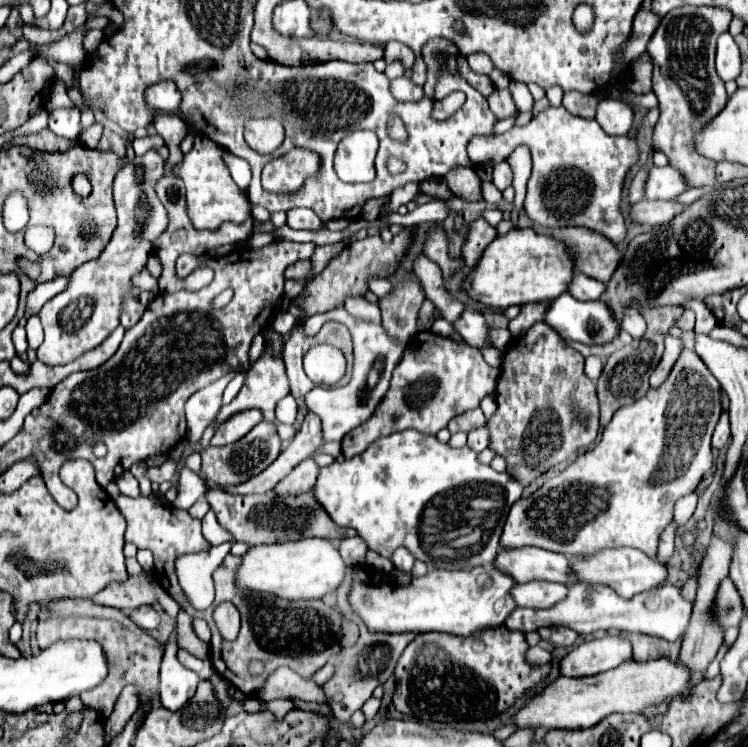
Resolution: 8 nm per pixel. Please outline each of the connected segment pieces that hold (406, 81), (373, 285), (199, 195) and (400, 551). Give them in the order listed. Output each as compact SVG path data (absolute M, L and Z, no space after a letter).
M405 76L391 80L391 92L399 102L417 102L423 98L423 86L413 84L413 80Z
M371 278L371 280L367 280L367 286L369 286L369 290L375 294L375 296L379 296L379 298L383 298L385 294L389 294L389 290L391 290L391 282L387 280L387 278Z
M195 136L195 144L181 162L173 166L173 174L183 180L187 190L187 216L197 230L217 230L221 222L243 222L251 216L249 200L243 196L241 188L233 182L227 166L221 160L223 148L211 138Z
M397 548L397 550L393 552L391 562L393 562L393 566L395 566L397 570L401 570L401 572L411 572L415 558L409 554L407 548Z

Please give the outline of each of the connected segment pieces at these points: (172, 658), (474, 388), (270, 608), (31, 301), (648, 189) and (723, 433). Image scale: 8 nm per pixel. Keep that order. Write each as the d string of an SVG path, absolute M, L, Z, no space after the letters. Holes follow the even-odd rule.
M177 632L169 636L165 644L163 662L161 662L161 684L159 684L159 700L167 710L183 708L197 690L201 678L179 664L177 660Z
M417 332L407 344L403 360L393 370L391 388L373 416L343 438L345 458L365 452L379 436L389 436L407 428L423 434L437 434L451 418L477 408L487 394L493 394L497 378L499 370L491 368L477 348L433 332Z
M227 556L225 562L213 572L215 582L215 602L207 610L191 610L191 616L207 620L211 626L211 662L219 676L223 676L231 686L241 690L245 696L255 696L259 688L265 686L267 678L279 668L289 666L303 678L313 678L313 674L323 668L337 652L341 652L341 612L327 606L323 600L281 600L279 596L245 592L237 588L235 574L241 564L241 556ZM221 602L231 602L241 614L241 630L235 640L225 640L213 620L213 610ZM249 660L265 662L265 674L259 678L249 676Z
M59 276L59 278L51 280L51 282L37 284L37 288L35 288L35 290L29 294L29 298L27 298L27 312L25 312L25 316L29 318L31 314L37 314L39 308L41 308L47 300L51 300L53 296L57 296L59 292L63 292L63 290L67 288L67 284L69 284L69 276Z
M673 166L651 168L645 186L645 196L649 200L675 200L685 190L687 190L685 176L681 176L677 168Z
M723 412L723 414L721 414L721 420L719 420L717 428L715 428L715 434L713 434L713 448L721 450L721 448L729 442L729 438L731 438L731 430L729 430L729 414Z

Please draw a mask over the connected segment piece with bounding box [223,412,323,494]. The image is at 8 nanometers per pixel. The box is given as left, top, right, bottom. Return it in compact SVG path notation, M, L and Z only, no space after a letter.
M309 412L303 420L303 426L295 440L285 448L285 452L279 454L279 458L265 468L259 476L249 478L245 484L237 484L233 488L223 488L223 492L229 494L263 494L273 490L301 460L309 458L319 446L323 444L323 430L321 420L317 414Z

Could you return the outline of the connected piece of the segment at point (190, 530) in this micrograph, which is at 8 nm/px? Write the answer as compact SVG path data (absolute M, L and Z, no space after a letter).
M119 494L115 498L115 504L127 520L125 540L133 542L137 548L149 548L153 552L153 556L155 556L155 576L157 576L159 584L169 592L169 596L173 600L183 604L187 600L187 596L179 586L179 580L177 580L177 574L175 574L175 560L183 554L203 552L210 546L201 534L201 520L195 520L185 510L173 508L169 504L155 506L153 502L149 502L149 498L129 498L129 496Z

